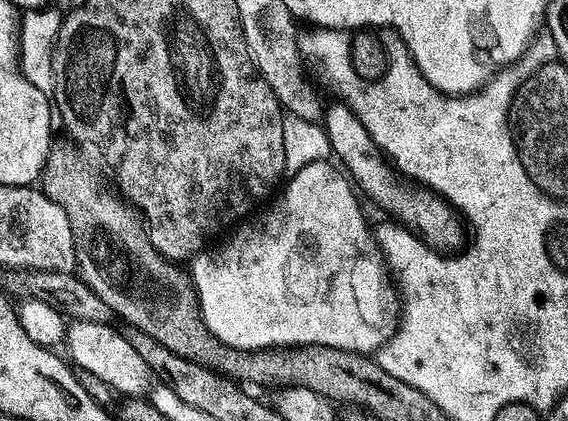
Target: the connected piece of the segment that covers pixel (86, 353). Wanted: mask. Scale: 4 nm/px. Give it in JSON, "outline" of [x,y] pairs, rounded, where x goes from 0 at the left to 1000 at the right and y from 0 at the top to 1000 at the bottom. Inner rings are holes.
{"outline":[[[129,767],[116,789],[116,829],[120,827],[121,841],[127,843],[125,862],[134,874],[158,879],[158,888],[180,898],[180,907],[187,907],[190,924],[199,933],[213,931],[210,936],[213,943],[259,943],[271,912],[264,869],[257,869],[257,860],[250,860],[243,831],[236,831],[236,822],[229,822],[229,812],[222,812],[222,803],[210,784],[197,777],[195,767]]]}

